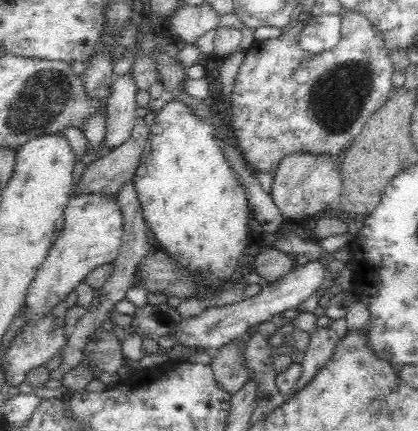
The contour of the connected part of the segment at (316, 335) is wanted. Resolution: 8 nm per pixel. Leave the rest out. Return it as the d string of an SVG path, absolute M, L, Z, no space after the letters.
M331 326L317 328L314 333L311 333L301 363L302 372L300 378L298 378L293 391L286 395L285 398L290 398L291 394L298 393L302 387L309 384L310 379L314 378L315 374L318 374L318 370L332 358L332 352L334 352L334 348L336 348L336 344L340 339L340 335Z

